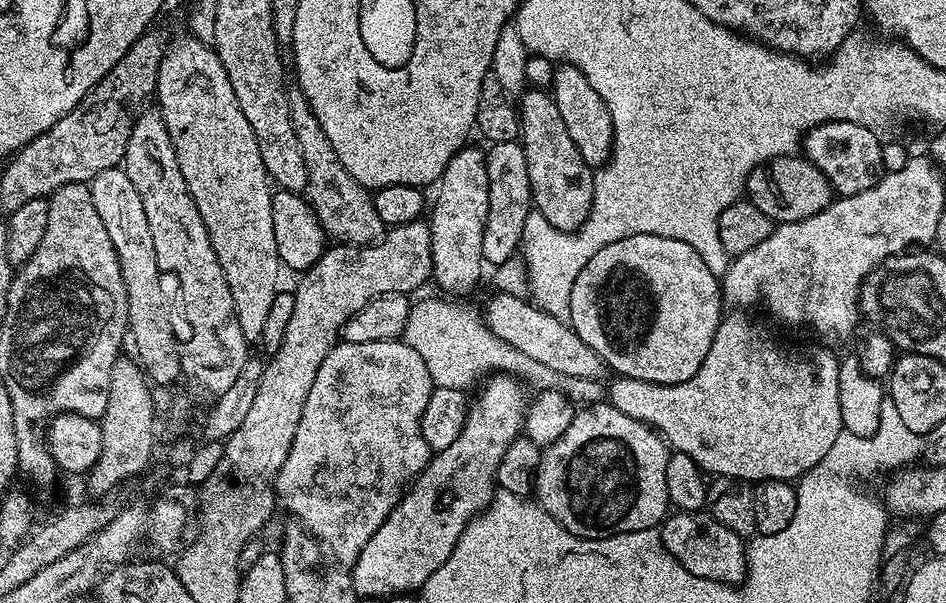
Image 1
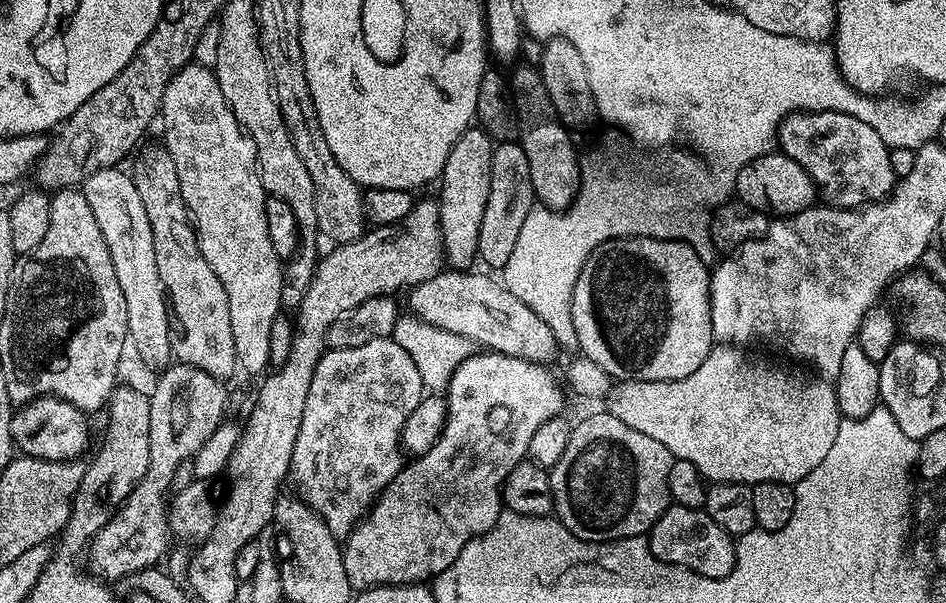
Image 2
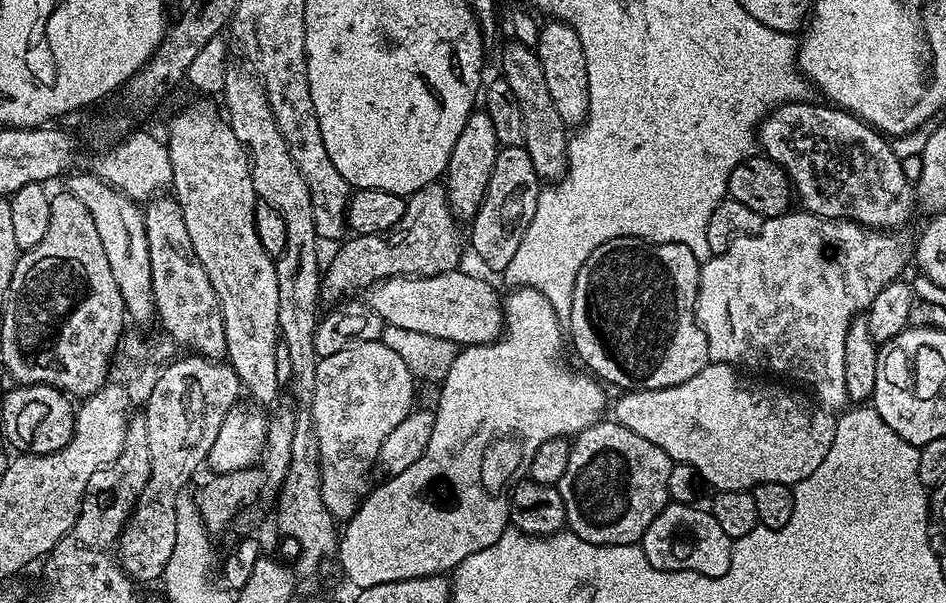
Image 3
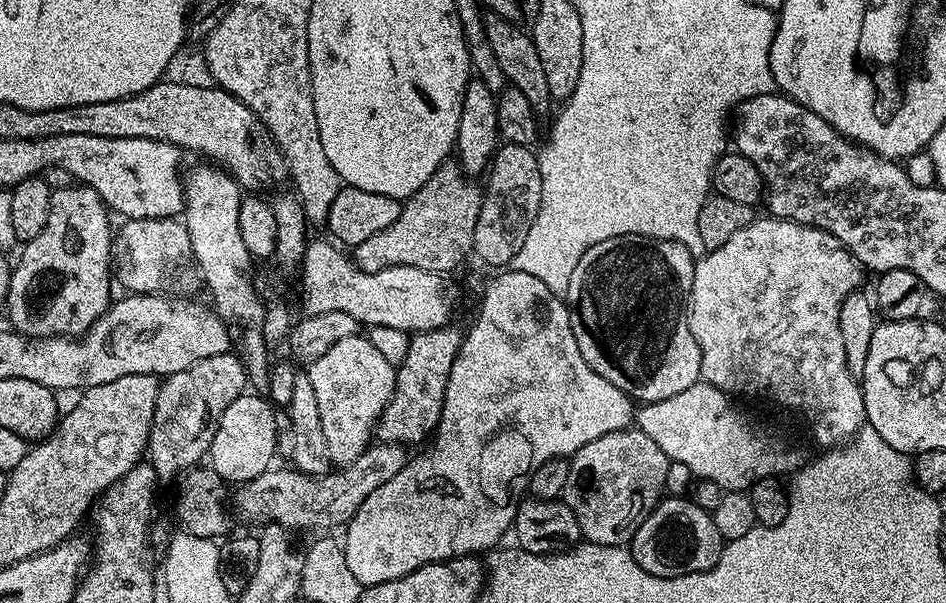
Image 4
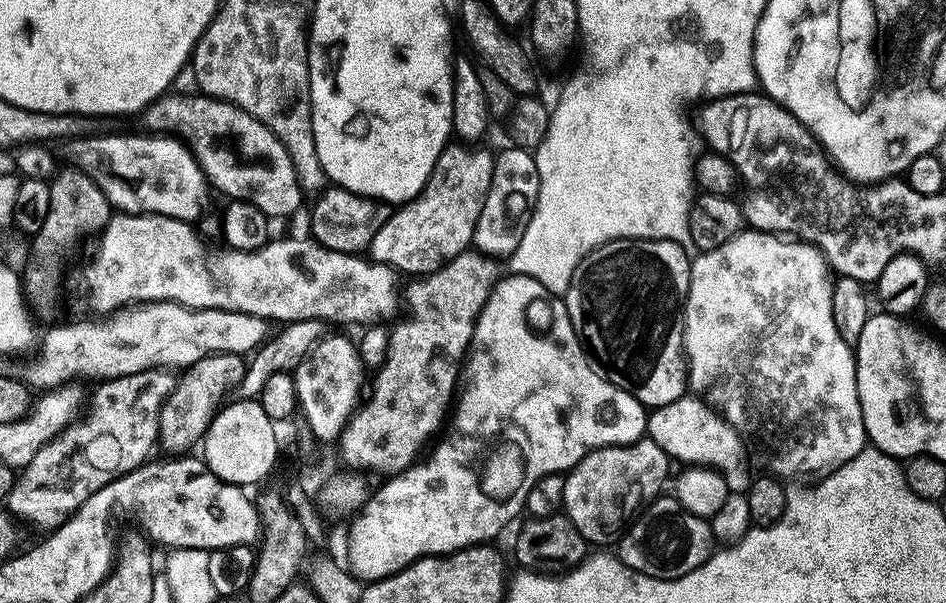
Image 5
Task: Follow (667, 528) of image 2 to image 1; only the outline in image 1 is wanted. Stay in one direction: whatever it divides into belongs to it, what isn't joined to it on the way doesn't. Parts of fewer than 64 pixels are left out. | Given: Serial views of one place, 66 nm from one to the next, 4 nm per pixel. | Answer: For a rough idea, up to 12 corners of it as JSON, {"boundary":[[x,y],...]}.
{"boundary":[[673,511],[664,549],[690,574],[735,586],[745,541],[703,511]]}

